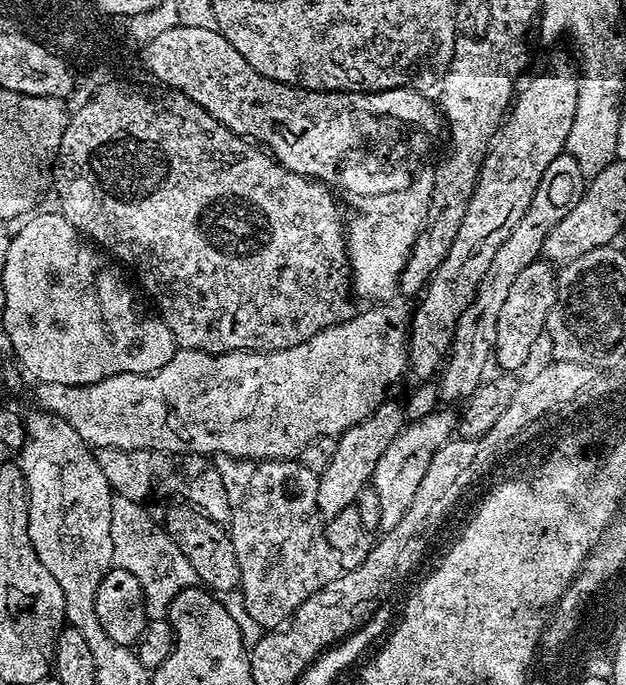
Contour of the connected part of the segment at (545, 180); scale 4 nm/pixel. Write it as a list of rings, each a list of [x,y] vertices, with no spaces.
[[[562,154],[546,166],[546,171],[542,173],[542,182],[538,182],[538,190],[534,190],[534,198],[522,214],[522,222],[514,226],[510,238],[498,246],[498,251],[494,253],[494,258],[486,269],[478,290],[474,294],[474,302],[462,310],[462,318],[458,318],[456,323],[456,333],[452,339],[452,351],[446,357],[446,363],[438,376],[439,399],[465,401],[475,394],[475,390],[485,379],[484,367],[488,360],[493,359],[496,351],[496,339],[498,338],[498,313],[506,303],[506,298],[510,295],[510,286],[514,286],[514,278],[526,270],[534,261],[541,259],[544,239],[578,206],[586,187],[586,177],[583,170],[578,166],[578,162],[572,156]]]

